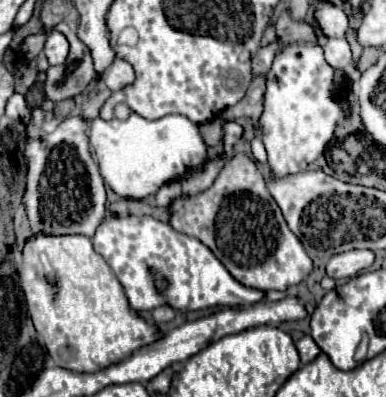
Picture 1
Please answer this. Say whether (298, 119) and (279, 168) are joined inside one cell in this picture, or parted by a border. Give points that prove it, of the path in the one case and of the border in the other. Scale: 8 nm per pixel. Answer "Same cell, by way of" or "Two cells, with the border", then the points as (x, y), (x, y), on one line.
Same cell, by way of (297, 144)

